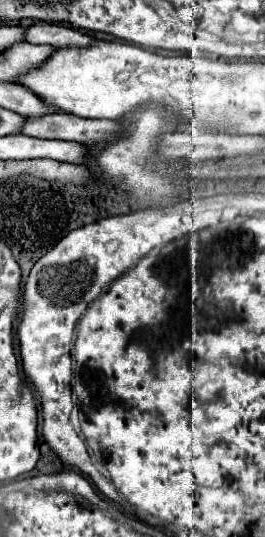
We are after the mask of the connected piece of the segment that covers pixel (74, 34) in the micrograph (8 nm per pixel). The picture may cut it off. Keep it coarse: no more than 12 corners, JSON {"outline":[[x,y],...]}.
{"outline":[[33,24],[27,40],[55,48],[89,46],[95,38],[61,24]]}

